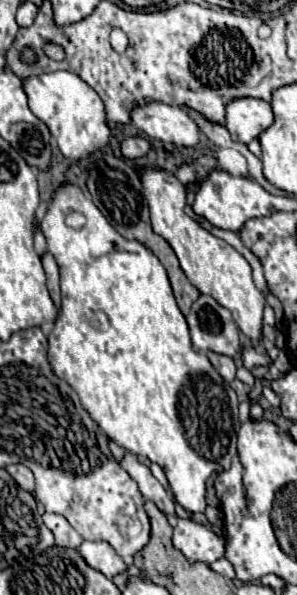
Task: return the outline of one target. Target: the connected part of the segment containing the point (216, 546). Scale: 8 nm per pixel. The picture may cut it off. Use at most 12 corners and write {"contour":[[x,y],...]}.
{"contour":[[178,519],[172,543],[190,563],[224,557],[210,527]]}

